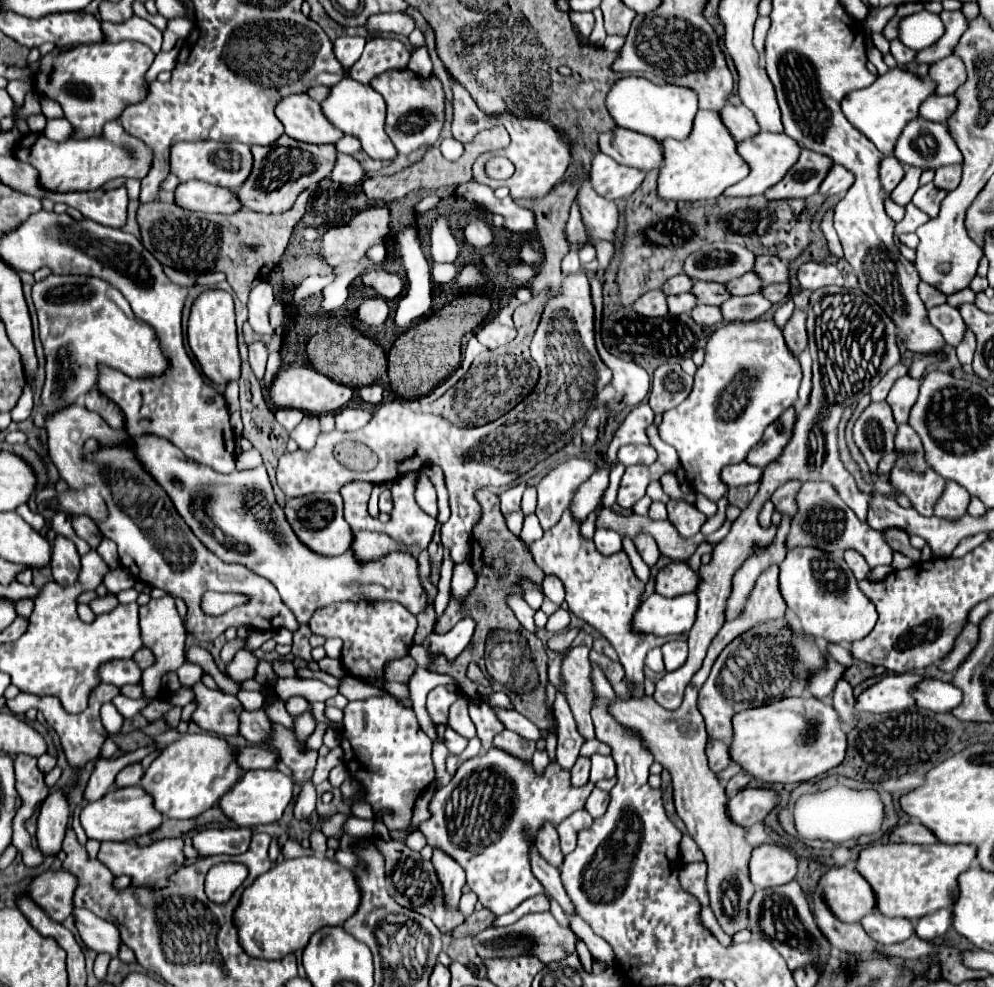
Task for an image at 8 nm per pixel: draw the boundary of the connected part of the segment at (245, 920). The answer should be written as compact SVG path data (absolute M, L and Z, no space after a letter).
M298 857L276 863L244 889L234 909L238 943L254 959L276 961L304 949L310 935L326 925L342 925L358 909L354 873L326 857Z

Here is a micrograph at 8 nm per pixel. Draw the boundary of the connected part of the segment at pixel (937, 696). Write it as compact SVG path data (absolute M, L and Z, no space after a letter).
M922 679L912 691L918 707L938 713L948 713L962 701L962 691L958 691L952 683L938 679Z

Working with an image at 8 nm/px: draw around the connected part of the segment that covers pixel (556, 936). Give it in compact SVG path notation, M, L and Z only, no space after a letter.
M532 913L522 917L512 927L498 927L498 929L484 929L482 933L474 935L474 947L478 951L480 959L492 959L492 957L518 957L518 955L534 955L542 963L560 961L566 955L574 951L576 935L570 929L562 929L552 913Z

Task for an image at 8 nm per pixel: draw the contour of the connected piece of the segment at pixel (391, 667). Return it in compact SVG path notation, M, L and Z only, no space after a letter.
M410 655L400 657L400 659L392 659L392 661L388 661L384 665L384 679L408 683L410 675L414 673L414 669L416 669L416 661Z

